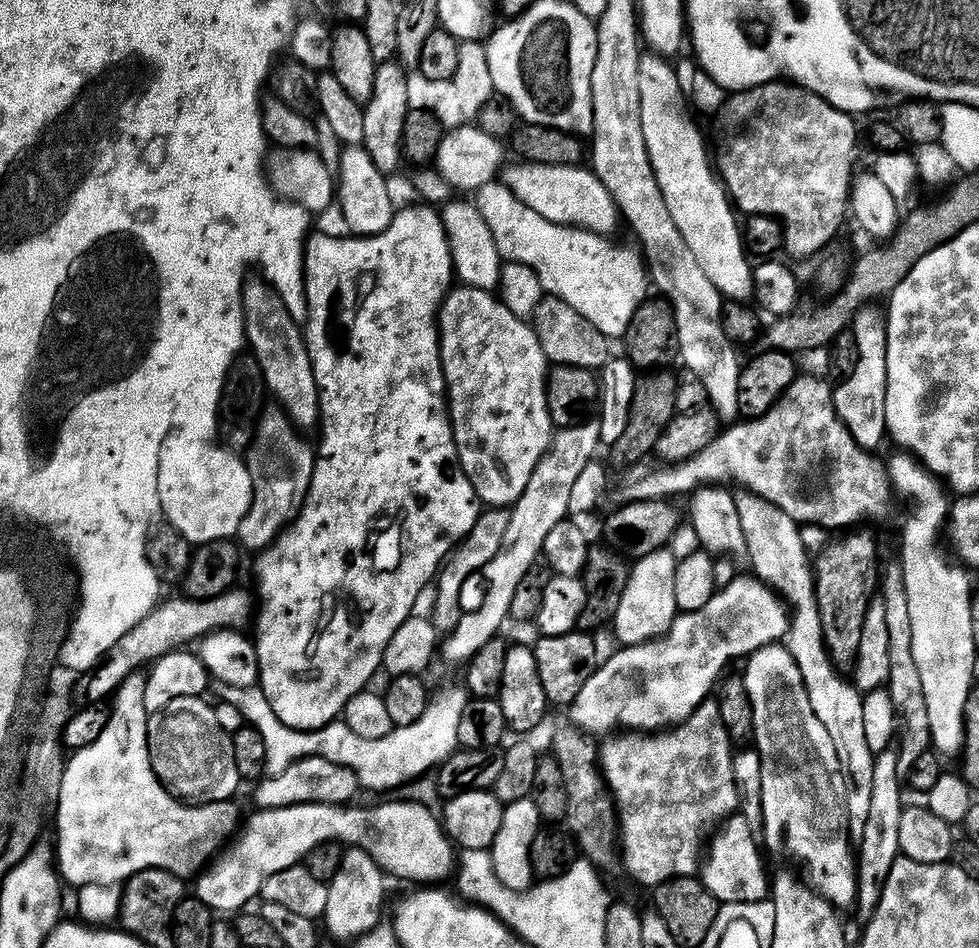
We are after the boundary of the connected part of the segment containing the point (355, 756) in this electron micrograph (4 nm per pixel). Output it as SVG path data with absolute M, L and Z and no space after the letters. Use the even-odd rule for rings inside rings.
M259 686L249 688L237 688L235 691L231 687L221 687L219 699L226 703L233 704L244 716L245 721L251 727L258 730L258 734L262 734L262 742L266 742L266 766L265 773L275 774L284 772L286 766L290 766L295 760L304 760L308 756L316 756L320 760L329 760L335 764L341 764L350 769L355 774L359 787L364 788L396 788L407 785L418 776L424 775L425 772L435 769L443 764L447 756L451 756L457 751L456 731L458 730L458 720L456 712L452 712L452 700L448 700L448 712L444 712L444 716L440 716L440 712L436 712L436 716L425 716L418 718L418 722L414 722L410 726L402 726L401 728L393 728L390 734L386 734L382 738L362 738L358 734L354 734L350 726L344 723L343 719L337 718L332 723L315 728L309 732L303 732L297 728L286 726L276 715L270 706L270 702L264 697L264 692Z

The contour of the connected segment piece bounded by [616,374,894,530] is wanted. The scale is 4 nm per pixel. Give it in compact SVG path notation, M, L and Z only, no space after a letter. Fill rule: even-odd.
M804 374L797 375L796 379L792 381L790 387L782 393L780 397L774 402L774 406L770 406L770 410L766 410L766 414L761 416L753 416L751 418L741 419L739 422L732 422L727 425L728 428L724 433L717 435L709 444L702 449L696 456L691 456L679 463L661 463L658 467L651 468L648 462L641 462L639 464L631 465L627 469L628 472L624 476L624 481L620 484L620 489L617 490L617 501L627 502L630 500L659 500L661 498L676 498L679 492L685 494L691 493L693 490L701 487L701 485L708 486L713 482L728 482L724 480L737 480L740 483L741 489L754 493L756 496L762 497L763 500L768 500L774 506L778 506L778 510L782 510L786 514L790 514L790 518L794 518L797 524L807 526L807 524L817 524L820 528L840 528L839 530L847 529L855 520L860 520L863 516L884 516L892 508L892 496L894 497L894 489L889 483L888 474L886 471L886 464L883 459L875 460L871 451L865 450L856 443L855 438L848 432L848 427L840 421L840 415L836 412L836 407L832 401L832 388L827 379L819 380L816 376L804 376ZM824 468L824 481L821 482L820 488L824 492L804 492L804 479L807 476L812 476L815 472L820 472Z

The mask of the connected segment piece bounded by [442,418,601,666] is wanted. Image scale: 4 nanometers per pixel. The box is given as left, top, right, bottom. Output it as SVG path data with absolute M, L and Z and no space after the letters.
M589 418L572 428L559 429L553 435L543 458L534 466L534 474L530 474L530 482L526 482L526 490L511 505L506 522L506 534L502 534L502 546L498 546L498 554L486 562L482 569L484 576L484 597L473 612L465 611L456 624L442 640L442 656L457 666L463 665L486 642L490 642L509 619L510 598L518 590L524 577L533 571L532 563L541 559L546 542L546 534L560 520L569 515L570 490L577 481L582 468L594 460L596 448L601 447L600 425L595 419Z

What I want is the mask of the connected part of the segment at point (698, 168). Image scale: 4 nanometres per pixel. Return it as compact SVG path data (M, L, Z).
M646 52L639 60L638 78L639 117L642 118L642 134L646 141L647 156L654 170L655 180L662 190L663 198L666 199L671 218L688 244L688 249L696 256L698 266L702 266L706 278L710 278L713 286L720 291L721 297L732 302L747 301L752 296L753 265L748 264L749 257L746 255L742 232L738 220L736 224L735 211L727 191L713 169L711 172L704 140L688 116L684 102L686 96L678 86L676 71L663 57Z

